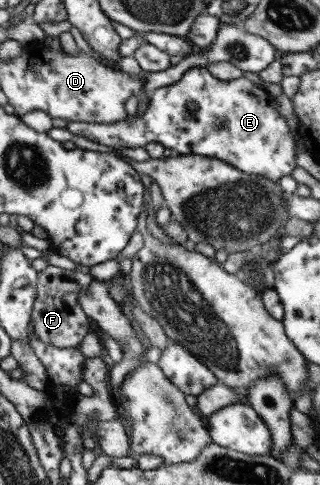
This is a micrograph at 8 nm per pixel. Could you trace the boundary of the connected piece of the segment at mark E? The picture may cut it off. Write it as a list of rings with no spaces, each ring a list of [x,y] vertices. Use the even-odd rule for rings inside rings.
[[[195,66],[186,69],[175,83],[154,91],[139,118],[111,123],[68,121],[64,128],[73,135],[114,149],[159,144],[173,154],[220,160],[245,174],[262,176],[271,182],[291,175],[297,167],[294,140],[285,120],[274,108],[273,97],[243,76],[219,81],[203,66]],[[189,100],[195,103],[193,111],[185,105]]]

